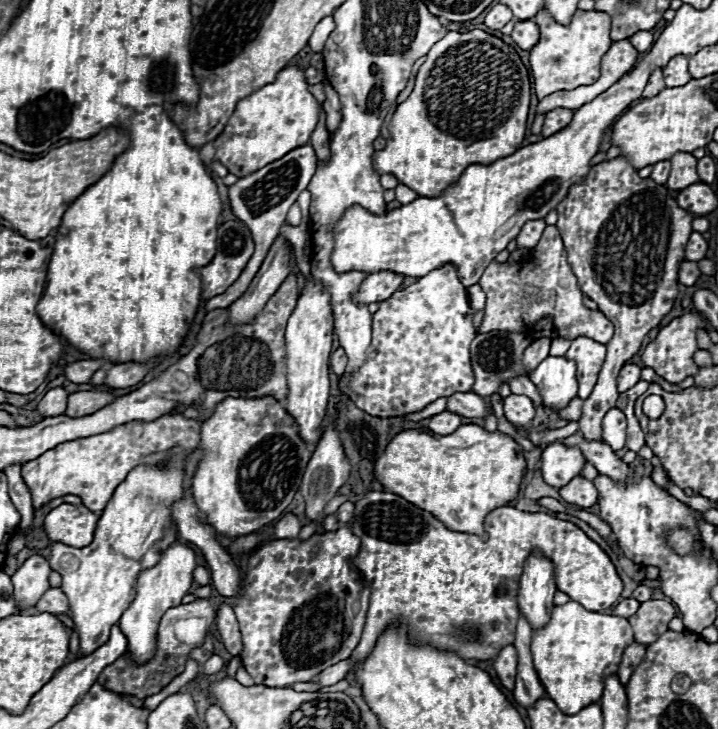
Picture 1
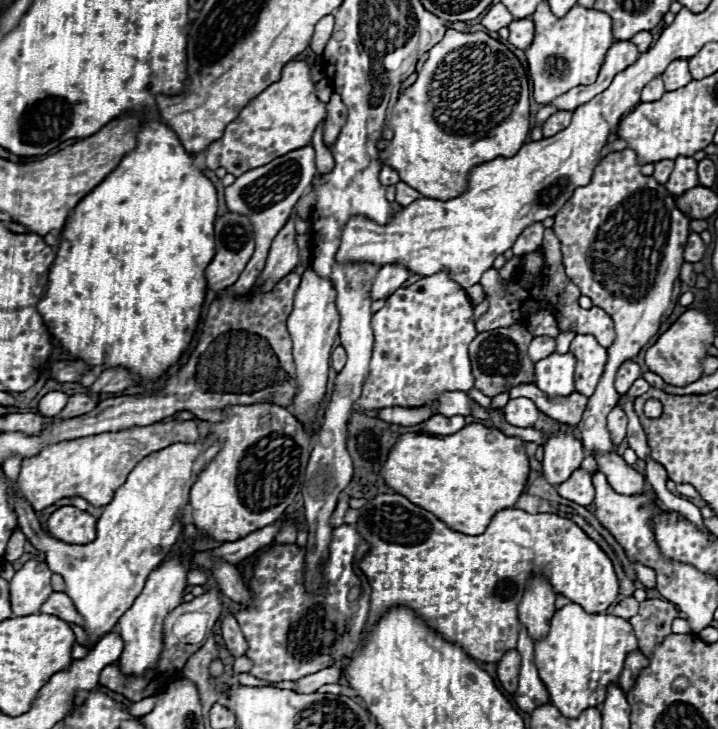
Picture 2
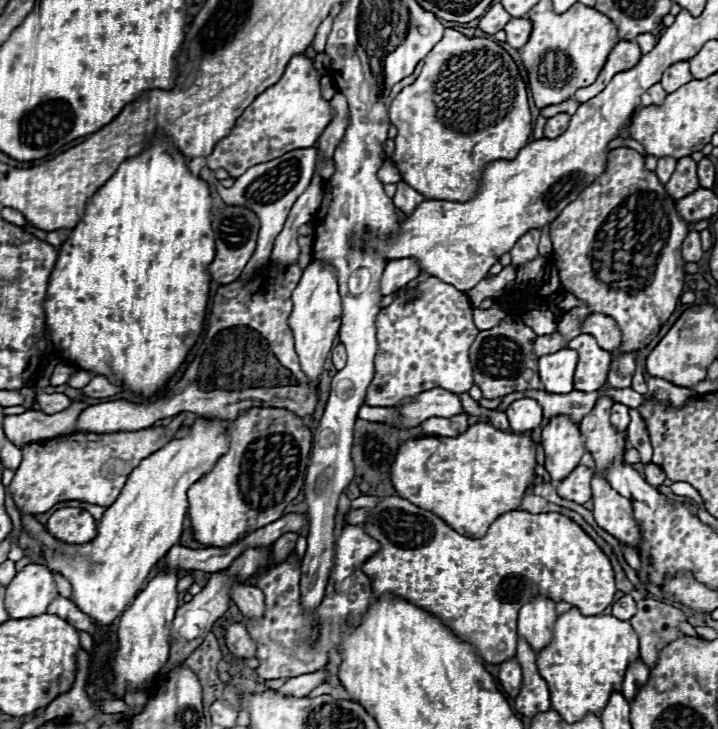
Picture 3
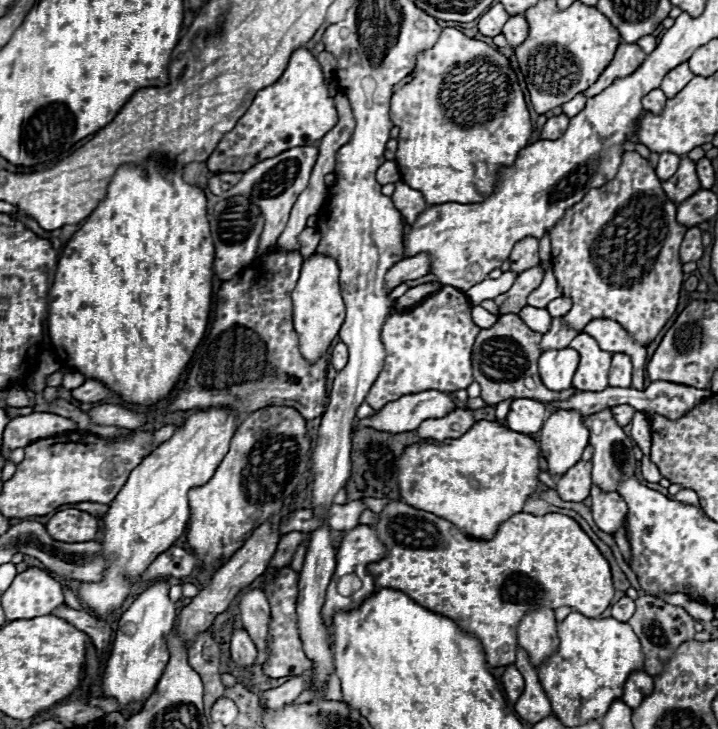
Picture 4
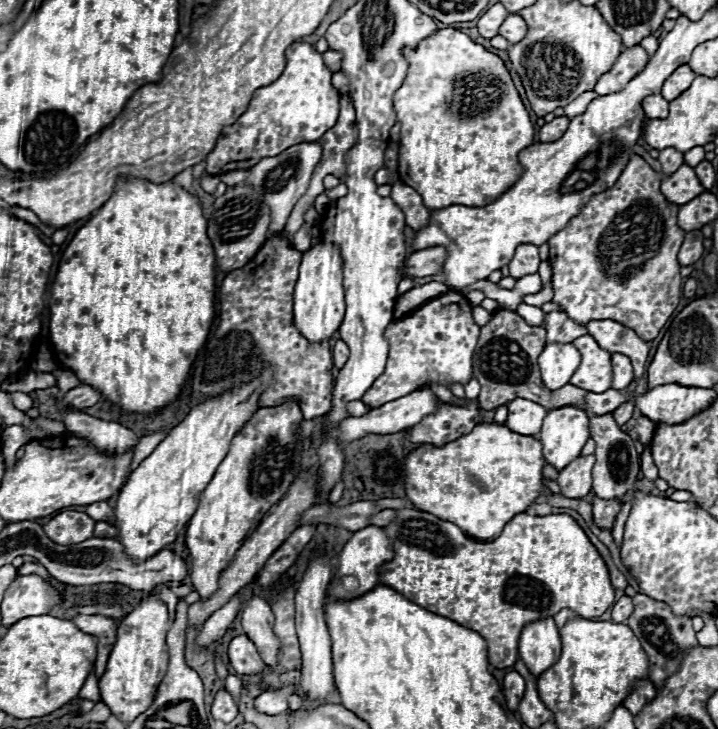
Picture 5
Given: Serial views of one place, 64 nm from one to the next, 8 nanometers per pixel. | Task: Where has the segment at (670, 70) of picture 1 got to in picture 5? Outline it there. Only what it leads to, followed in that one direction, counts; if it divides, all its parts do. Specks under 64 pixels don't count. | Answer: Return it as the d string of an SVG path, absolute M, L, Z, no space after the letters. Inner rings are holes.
M688 64L676 68L676 70L668 76L668 80L664 82L664 86L662 86L662 96L664 96L668 102L670 102L670 100L676 100L686 88L690 88L690 84L694 82L694 78L696 78L696 74L690 70Z

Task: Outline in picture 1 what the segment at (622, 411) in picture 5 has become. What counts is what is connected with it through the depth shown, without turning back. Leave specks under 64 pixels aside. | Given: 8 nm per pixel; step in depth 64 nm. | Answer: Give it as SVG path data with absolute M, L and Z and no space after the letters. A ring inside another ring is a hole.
M612 408L604 416L602 438L606 440L606 444L612 446L612 450L624 448L624 440L626 440L626 416L622 414L622 410Z

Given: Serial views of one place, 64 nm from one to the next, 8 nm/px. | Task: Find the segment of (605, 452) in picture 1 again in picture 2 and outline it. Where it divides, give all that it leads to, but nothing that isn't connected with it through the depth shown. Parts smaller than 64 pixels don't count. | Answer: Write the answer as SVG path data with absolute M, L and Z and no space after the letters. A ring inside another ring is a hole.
M592 454L598 462L598 472L606 474L608 484L620 492L620 494L650 494L656 496L650 484L646 484L644 476L636 472L632 466L628 466L622 456L618 454L606 454L606 456L596 456Z

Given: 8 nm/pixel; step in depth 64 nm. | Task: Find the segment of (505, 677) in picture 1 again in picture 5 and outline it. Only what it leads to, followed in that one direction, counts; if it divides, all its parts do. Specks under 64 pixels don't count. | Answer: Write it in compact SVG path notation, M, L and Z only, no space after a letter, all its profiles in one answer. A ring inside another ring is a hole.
M508 672L504 678L504 696L506 696L506 706L510 712L518 710L518 704L524 696L524 678L518 672Z

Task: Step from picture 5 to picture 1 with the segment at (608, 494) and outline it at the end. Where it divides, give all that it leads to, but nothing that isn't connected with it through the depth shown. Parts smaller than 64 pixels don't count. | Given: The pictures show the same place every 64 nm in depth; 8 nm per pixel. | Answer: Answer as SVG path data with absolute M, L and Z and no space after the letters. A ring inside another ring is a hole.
M616 156L612 160L596 164L582 184L574 184L568 196L558 206L558 222L556 228L562 236L568 264L578 278L578 286L582 292L592 298L598 308L606 314L608 320L616 326L614 338L608 342L606 362L598 376L598 382L592 394L584 400L584 410L580 422L580 432L586 440L602 440L602 418L610 408L616 406L618 390L616 390L616 376L626 360L638 354L644 336L656 328L664 316L672 310L672 304L678 296L678 268L684 262L684 248L686 240L692 232L694 216L682 210L674 198L658 194L658 184L652 178L640 178L638 170L626 160L626 156Z

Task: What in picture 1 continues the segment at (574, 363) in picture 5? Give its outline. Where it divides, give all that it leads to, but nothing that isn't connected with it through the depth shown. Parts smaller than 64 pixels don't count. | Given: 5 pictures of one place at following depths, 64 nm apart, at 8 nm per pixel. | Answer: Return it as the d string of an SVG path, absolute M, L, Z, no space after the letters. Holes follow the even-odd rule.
M566 356L544 358L536 370L532 370L530 380L536 384L548 408L564 408L578 392L576 364Z

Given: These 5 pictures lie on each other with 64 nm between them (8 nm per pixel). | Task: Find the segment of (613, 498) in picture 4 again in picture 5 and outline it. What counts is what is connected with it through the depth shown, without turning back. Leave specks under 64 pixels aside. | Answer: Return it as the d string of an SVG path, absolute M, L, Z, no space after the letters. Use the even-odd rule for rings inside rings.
M594 498L594 522L600 528L612 528L614 516L620 510L620 500L602 500L602 498Z

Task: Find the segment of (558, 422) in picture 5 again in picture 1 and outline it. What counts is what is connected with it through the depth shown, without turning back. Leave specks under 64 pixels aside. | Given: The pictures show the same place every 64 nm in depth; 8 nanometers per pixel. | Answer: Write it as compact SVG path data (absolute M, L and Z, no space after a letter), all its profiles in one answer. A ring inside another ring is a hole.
M552 442L544 448L542 452L542 474L546 484L554 488L566 486L574 476L582 472L586 458L582 456L580 448L576 446L566 446L562 442Z

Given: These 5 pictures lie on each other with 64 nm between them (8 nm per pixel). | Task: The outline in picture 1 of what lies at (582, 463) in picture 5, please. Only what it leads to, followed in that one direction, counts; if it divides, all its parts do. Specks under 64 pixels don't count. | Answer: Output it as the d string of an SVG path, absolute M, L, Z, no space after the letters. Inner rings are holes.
M582 474L574 476L566 486L560 488L560 496L570 502L576 504L580 508L590 508L596 504L598 500L598 492L594 488L594 484L590 480L586 480Z

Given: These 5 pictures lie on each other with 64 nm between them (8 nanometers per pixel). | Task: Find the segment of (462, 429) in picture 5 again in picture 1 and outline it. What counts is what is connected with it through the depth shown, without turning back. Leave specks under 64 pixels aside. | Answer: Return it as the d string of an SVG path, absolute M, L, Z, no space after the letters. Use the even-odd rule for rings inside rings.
M440 412L440 414L436 414L436 416L430 418L428 428L430 428L434 434L450 434L450 432L454 432L460 424L462 424L462 422L460 422L460 416L450 414L450 412Z

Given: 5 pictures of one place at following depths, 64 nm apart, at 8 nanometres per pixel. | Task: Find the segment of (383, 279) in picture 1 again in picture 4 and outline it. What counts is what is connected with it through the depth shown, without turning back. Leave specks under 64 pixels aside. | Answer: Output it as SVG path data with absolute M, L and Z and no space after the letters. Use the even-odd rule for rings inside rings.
M426 254L408 256L408 258L400 260L394 268L390 268L390 272L386 274L386 284L392 290L392 288L396 288L402 282L422 278L422 276L426 276L430 272L432 272L430 270L430 256L426 256Z

